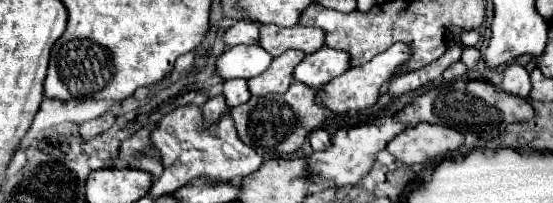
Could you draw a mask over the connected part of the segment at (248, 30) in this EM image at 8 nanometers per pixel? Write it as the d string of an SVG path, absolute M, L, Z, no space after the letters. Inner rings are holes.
M239 19L231 29L225 33L225 45L255 45L259 41L259 23L249 19Z

